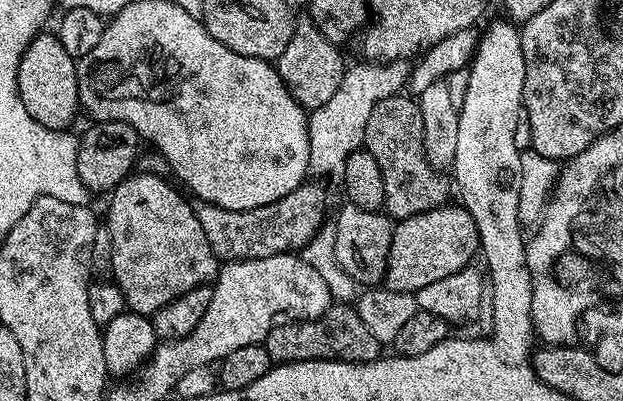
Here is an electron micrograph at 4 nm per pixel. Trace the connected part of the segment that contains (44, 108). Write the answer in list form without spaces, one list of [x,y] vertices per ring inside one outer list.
[[[42,32],[31,40],[27,52],[21,57],[17,73],[17,91],[23,100],[23,108],[39,124],[52,130],[69,130],[79,115],[79,88],[77,87],[77,63],[63,48],[56,33]]]

